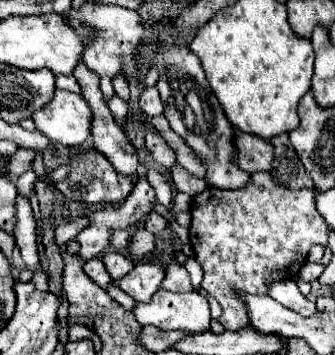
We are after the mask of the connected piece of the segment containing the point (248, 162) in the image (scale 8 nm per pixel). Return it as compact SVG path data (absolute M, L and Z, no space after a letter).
M235 132L235 146L237 146L237 164L253 174L261 170L271 170L273 164L273 144L271 140L245 134L245 132Z

